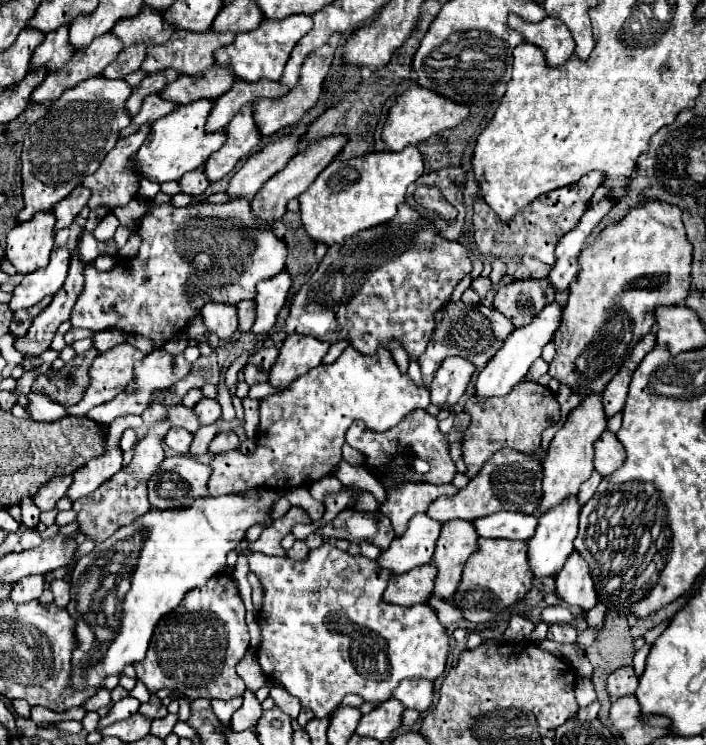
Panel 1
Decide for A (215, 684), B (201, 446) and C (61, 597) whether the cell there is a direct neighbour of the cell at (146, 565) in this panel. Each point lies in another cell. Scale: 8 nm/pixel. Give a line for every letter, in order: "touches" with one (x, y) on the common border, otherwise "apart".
A: touches (172, 609)
B: apart
C: touches (70, 591)

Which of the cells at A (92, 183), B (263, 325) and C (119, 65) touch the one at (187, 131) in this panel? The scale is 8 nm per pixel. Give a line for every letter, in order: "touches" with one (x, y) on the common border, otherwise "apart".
A: touches (144, 141)
B: apart
C: apart

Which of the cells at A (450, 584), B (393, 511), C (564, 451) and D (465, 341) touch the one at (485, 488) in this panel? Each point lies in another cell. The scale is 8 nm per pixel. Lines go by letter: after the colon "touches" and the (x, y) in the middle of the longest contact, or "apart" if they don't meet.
A: touches (458, 519)
B: touches (441, 496)
C: touches (541, 486)
D: apart

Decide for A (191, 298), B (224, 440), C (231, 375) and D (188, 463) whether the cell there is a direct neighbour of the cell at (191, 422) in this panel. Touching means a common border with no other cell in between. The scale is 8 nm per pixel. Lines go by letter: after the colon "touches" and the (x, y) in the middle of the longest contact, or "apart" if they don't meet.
A: apart
B: apart
C: apart
D: apart

